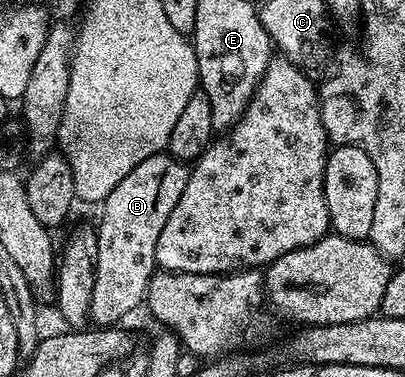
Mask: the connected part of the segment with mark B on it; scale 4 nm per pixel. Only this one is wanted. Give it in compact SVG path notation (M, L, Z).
M167 152L155 153L150 159L138 163L114 191L99 206L100 225L96 229L98 235L98 275L94 275L94 296L90 299L91 320L100 327L116 327L127 313L135 311L139 305L145 304L150 287L150 279L157 272L156 252L158 251L158 235L162 235L162 227L166 227L166 219L170 219L170 211L174 211L178 199L182 199L182 191L186 191L189 166L177 161Z

